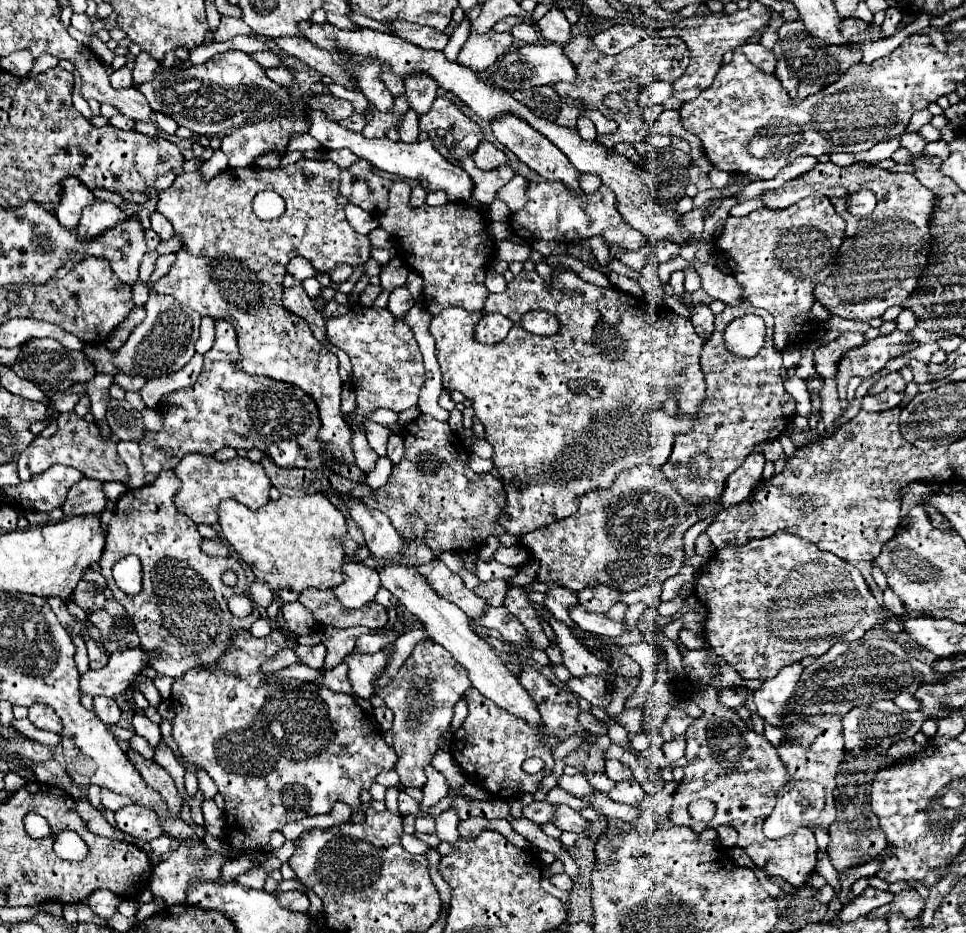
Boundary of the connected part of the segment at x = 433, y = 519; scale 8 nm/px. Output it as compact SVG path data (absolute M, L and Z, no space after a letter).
M425 414L407 424L405 458L393 466L387 486L375 490L373 498L361 500L385 512L407 540L415 538L409 516L419 516L425 522L425 544L437 554L447 550L469 552L479 548L489 534L505 534L505 528L499 524L507 502L501 480L493 478L489 472L475 474L469 468L469 454L463 440L447 422Z

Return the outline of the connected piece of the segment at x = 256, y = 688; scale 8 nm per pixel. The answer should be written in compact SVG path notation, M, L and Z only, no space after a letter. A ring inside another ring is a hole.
M273 628L265 638L255 638L249 630L233 630L231 646L215 662L219 666L217 670L195 668L173 682L173 740L181 752L179 764L185 772L193 774L205 770L215 780L219 794L225 798L227 830L223 842L227 850L211 850L203 860L193 860L189 856L189 846L183 842L165 860L155 864L149 890L167 906L185 904L187 888L195 880L217 880L221 866L229 858L265 850L271 832L281 830L289 822L305 816L327 814L335 802L347 802L353 810L361 810L361 790L369 790L377 774L389 772L395 764L395 752L385 744L381 726L371 714L361 710L351 696L331 692L329 688L313 682L273 680L273 674L261 672L263 662L287 648L287 642L289 636L285 628Z

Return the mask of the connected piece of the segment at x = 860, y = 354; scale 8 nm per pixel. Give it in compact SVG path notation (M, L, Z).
M895 328L889 335L879 335L863 346L849 348L843 354L843 358L837 362L837 376L835 376L841 410L843 412L847 410L847 382L853 376L871 378L879 374L879 370L883 370L889 360L903 356L915 350L917 346L919 344L911 338L909 332Z

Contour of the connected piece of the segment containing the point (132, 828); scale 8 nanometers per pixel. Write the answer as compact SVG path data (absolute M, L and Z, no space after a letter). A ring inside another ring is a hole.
M129 804L129 806L123 806L121 810L117 810L115 820L117 820L119 830L123 830L143 842L151 842L153 838L159 838L163 834L157 814L149 808L137 806L137 804Z

